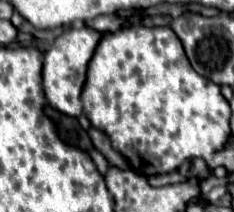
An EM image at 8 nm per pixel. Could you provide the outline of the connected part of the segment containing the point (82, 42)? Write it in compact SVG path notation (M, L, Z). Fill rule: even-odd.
M92 26L70 28L64 34L60 34L54 40L54 46L44 54L44 70L42 70L44 94L46 94L48 104L52 104L56 110L60 110L68 116L80 116L82 114L80 94L84 90L84 84L86 84L88 64L96 52L96 46L100 44L102 36L104 36L104 32L98 32Z

